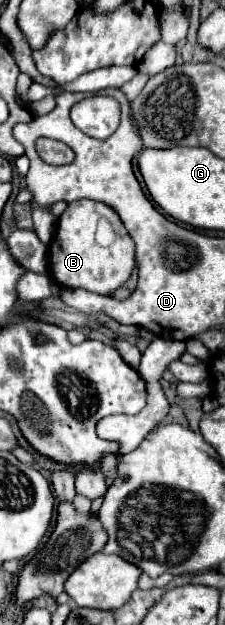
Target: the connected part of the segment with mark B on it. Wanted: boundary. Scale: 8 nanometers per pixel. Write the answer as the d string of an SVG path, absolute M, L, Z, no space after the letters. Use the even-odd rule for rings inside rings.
M77 200L67 206L67 210L59 216L57 222L57 236L49 244L49 270L55 282L65 288L83 288L95 294L109 296L121 284L125 284L135 268L133 258L133 240L125 230L119 214L109 208L107 204L93 202L93 200ZM99 216L105 216L115 230L115 242L109 246L101 246L95 240L95 226Z

